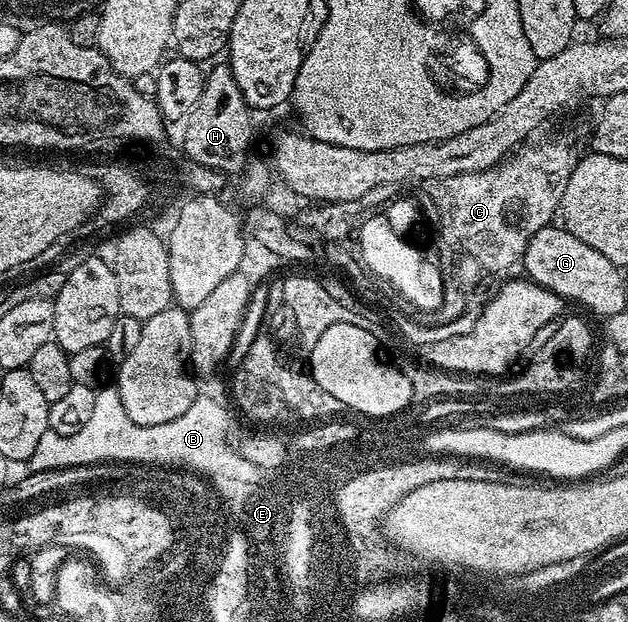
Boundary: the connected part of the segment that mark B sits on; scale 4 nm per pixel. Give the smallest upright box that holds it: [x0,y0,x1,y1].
[27,387,261,494]

